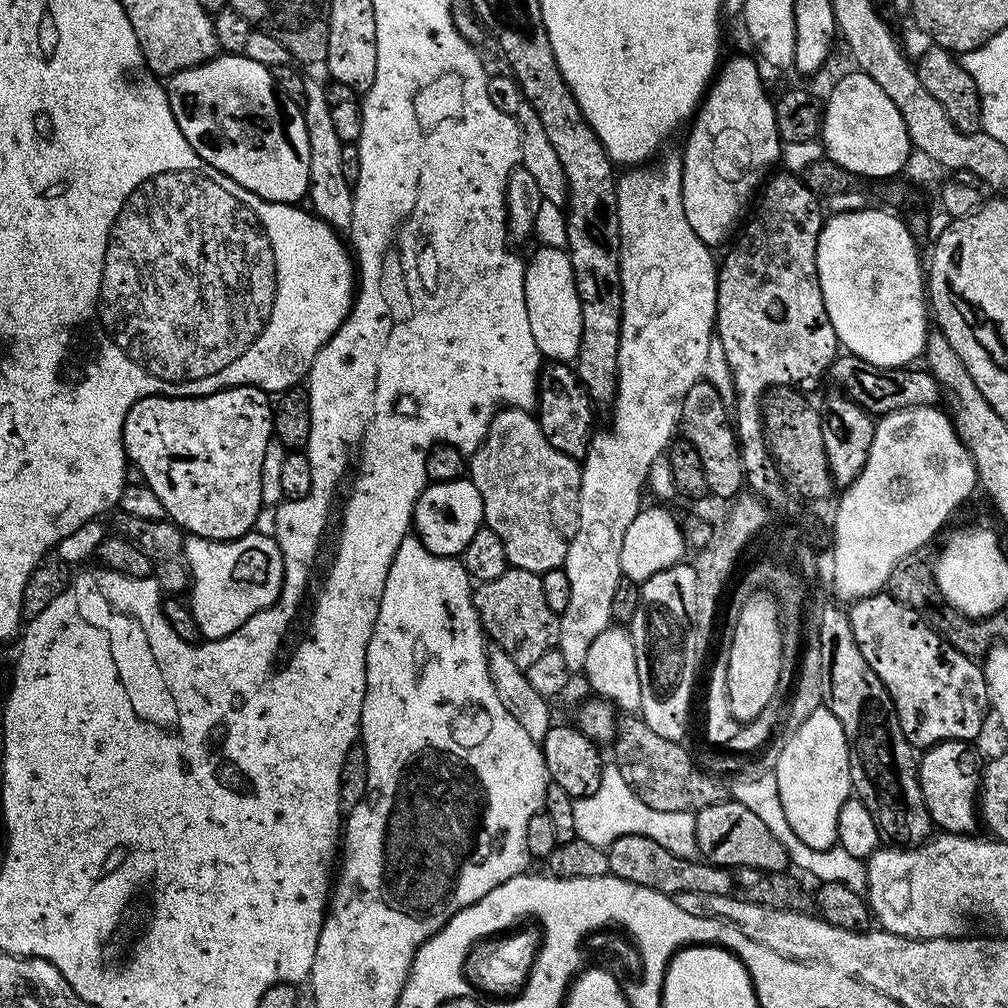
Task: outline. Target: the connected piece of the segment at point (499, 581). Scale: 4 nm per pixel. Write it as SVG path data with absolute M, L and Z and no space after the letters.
M509 566L501 577L475 585L472 604L480 615L480 626L487 639L506 650L520 668L527 670L530 662L559 645L560 617L546 602L541 573Z

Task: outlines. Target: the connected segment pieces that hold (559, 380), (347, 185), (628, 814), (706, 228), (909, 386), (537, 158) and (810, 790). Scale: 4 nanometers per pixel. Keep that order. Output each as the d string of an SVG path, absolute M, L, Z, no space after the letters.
M548 362L541 367L534 415L542 434L546 434L546 442L550 442L554 450L562 450L562 454L574 461L583 461L594 435L592 411L592 399L577 378L571 363Z
M312 78L305 79L306 102L303 104L304 121L306 122L306 138L310 138L310 182L307 199L312 200L311 211L321 216L327 224L337 230L348 230L352 227L354 202L353 185L350 176L344 173L344 152L346 145L334 131L334 122L330 118L330 110L326 107L325 85Z
M606 766L602 770L602 782L594 794L581 800L574 800L574 822L576 835L586 842L594 842L594 846L607 849L622 834L642 834L646 838L654 838L658 846L666 846L670 854L678 854L678 858L693 859L697 855L694 826L696 817L690 812L667 812L654 810L654 806L646 806L642 798L622 778L622 770L614 766Z
M732 56L726 60L719 65L704 99L695 109L692 129L682 151L683 209L690 228L709 246L725 238L761 187L766 176L764 171L781 159L776 105L764 89L761 65L748 56Z
M851 353L837 355L827 370L827 377L836 382L856 404L860 404L874 416L888 416L907 408L935 408L942 400L940 383L932 373L920 366L882 368L860 359Z
M508 74L504 76L491 75L487 82L487 94L490 102L503 113L514 118L519 126L520 134L520 166L528 170L536 181L535 191L543 199L564 206L568 203L568 183L566 182L565 171L562 170L562 162L555 153L554 146L550 143L550 138L546 135L546 130L542 127L542 122L538 119L538 114L522 90L518 87L515 77Z
M822 706L784 743L774 765L783 814L798 838L811 849L833 847L837 843L838 814L852 794L849 748L842 724Z

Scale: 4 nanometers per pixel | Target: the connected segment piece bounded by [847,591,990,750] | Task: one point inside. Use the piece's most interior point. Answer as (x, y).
(940, 694)

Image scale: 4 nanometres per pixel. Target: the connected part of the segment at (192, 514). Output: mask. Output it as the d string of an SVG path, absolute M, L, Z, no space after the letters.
M253 384L224 388L209 396L144 396L126 414L122 448L127 459L142 470L144 483L158 494L165 517L177 528L204 539L237 540L257 527L256 519L264 504L262 458L266 458L266 446L274 439L273 411L269 393Z

